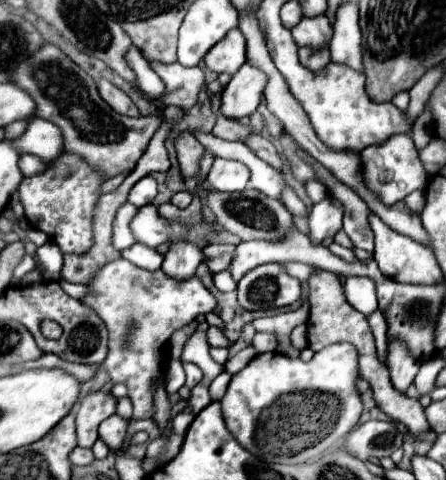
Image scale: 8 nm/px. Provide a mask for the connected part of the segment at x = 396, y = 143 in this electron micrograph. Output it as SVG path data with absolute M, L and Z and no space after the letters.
M397 133L397 135L391 135L389 139L385 139L383 143L365 147L361 151L361 159L363 159L363 177L369 185L369 189L375 191L387 205L397 203L397 201L405 199L409 193L427 187L429 175L417 157L417 149L415 149L409 133Z

